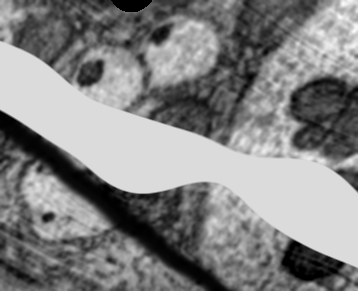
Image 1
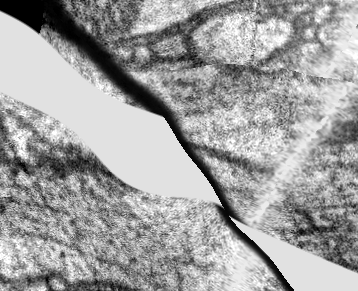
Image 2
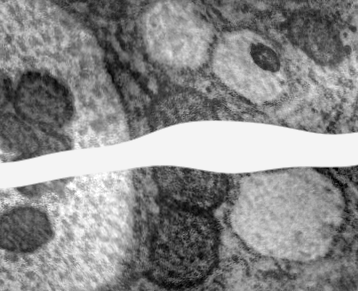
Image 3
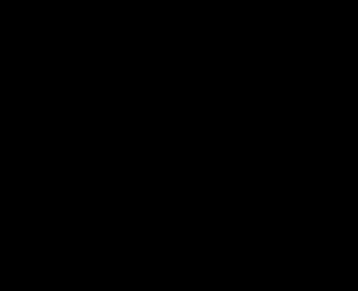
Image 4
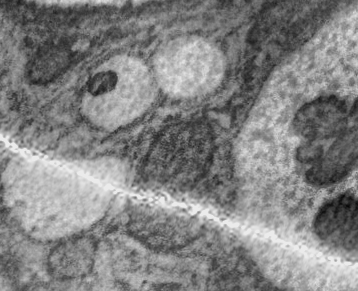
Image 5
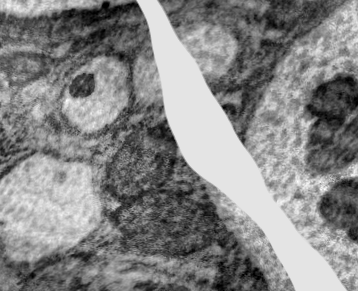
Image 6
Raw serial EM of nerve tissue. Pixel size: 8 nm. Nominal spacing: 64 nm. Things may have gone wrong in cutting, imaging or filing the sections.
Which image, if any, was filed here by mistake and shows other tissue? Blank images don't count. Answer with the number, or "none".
2

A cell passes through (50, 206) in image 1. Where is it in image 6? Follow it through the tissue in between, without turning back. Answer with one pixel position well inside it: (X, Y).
(43, 210)

